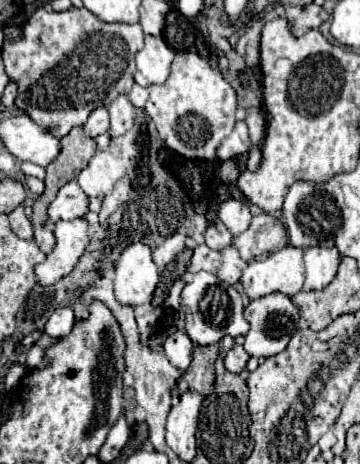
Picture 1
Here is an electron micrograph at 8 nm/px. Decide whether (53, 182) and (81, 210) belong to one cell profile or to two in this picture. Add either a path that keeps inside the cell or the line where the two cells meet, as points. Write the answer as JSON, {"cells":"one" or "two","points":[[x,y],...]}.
{"cells":"two","points":[[44,225],[48,218],[47,210],[49,209],[49,204],[55,199],[59,190],[67,182],[76,181]]}

